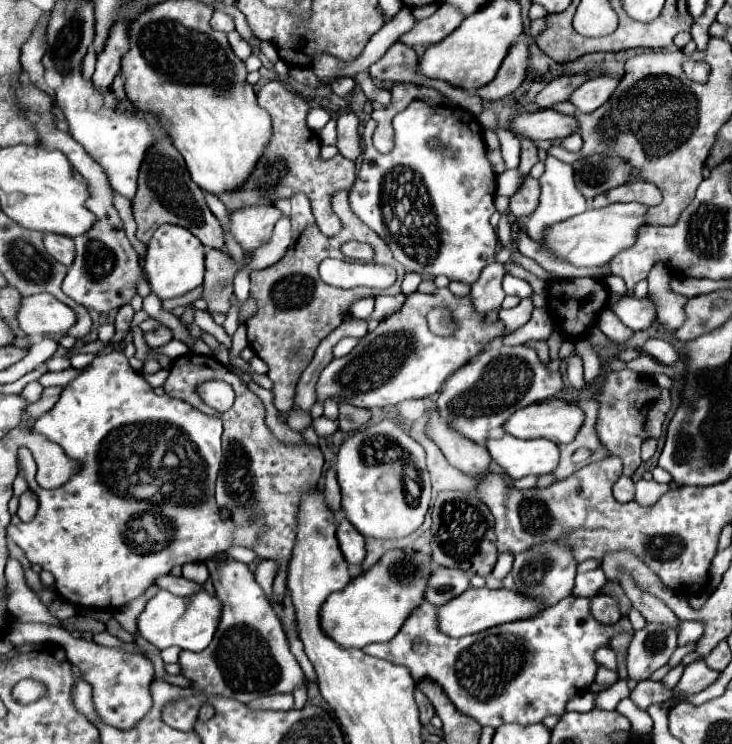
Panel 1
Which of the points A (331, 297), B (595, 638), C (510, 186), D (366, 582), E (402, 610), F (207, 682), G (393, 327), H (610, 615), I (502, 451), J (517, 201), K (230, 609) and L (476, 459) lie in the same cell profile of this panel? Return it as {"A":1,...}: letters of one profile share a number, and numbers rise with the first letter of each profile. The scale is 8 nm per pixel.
{"A":1,"B":2,"C":3,"D":4,"E":4,"F":5,"G":6,"H":7,"I":8,"J":9,"K":5,"L":10}

